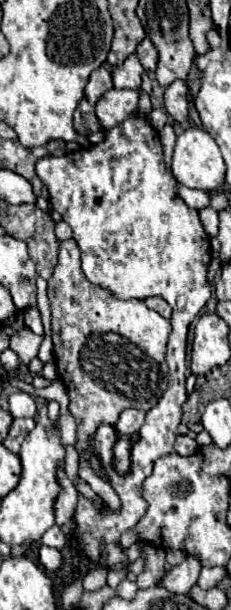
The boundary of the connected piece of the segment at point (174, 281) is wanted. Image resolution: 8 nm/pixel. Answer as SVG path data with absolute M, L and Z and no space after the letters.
M129 117L115 129L109 129L105 141L99 145L65 153L61 157L39 159L37 175L49 189L53 209L71 225L73 239L81 247L83 273L93 285L111 289L119 299L147 299L149 295L157 295L163 297L173 310L170 318L172 332L167 343L169 387L159 403L147 411L145 423L139 429L139 441L131 447L131 471L127 475L113 471L113 445L117 441L113 425L99 425L93 437L95 455L101 461L107 481L121 499L121 509L113 511L105 507L101 497L91 501L79 495L73 513L73 537L77 539L79 549L93 563L119 571L121 565L129 563L119 539L125 531L137 525L149 507L143 499L143 481L151 475L153 463L159 457L175 451L175 431L181 423L181 405L187 399L187 331L211 297L211 285L207 281L211 243L197 211L187 207L177 195L175 179L163 165L159 135L145 117Z

